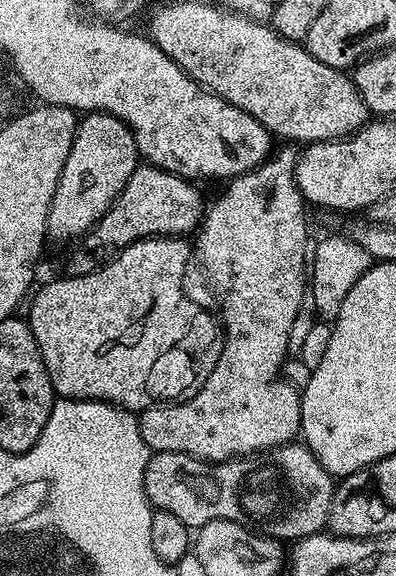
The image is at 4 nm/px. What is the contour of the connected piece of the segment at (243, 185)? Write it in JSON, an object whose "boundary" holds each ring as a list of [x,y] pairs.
{"boundary":[[[295,146],[273,150],[272,154],[252,171],[237,175],[216,200],[211,200],[194,239],[194,251],[212,282],[212,291],[220,302],[224,344],[218,365],[206,377],[202,386],[195,388],[183,401],[165,401],[139,412],[142,441],[153,453],[177,451],[223,463],[242,455],[257,455],[271,447],[293,442],[300,435],[300,391],[280,379],[280,366],[289,354],[290,329],[302,305],[306,290],[306,272],[303,269],[302,249],[310,234],[308,219],[304,216],[306,200],[296,188]]]}

